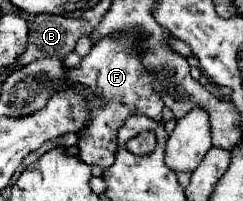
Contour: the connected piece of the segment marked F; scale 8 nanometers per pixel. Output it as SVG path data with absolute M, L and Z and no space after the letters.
M130 33L106 37L100 45L94 45L80 65L68 71L68 85L88 85L88 89L96 89L96 93L104 97L104 105L96 105L96 109L92 109L92 121L78 131L78 157L86 165L100 165L102 169L108 169L114 163L118 149L116 131L130 113L142 113L154 121L162 121L164 101L158 93L154 93L152 75L144 71L140 63L140 49Z

